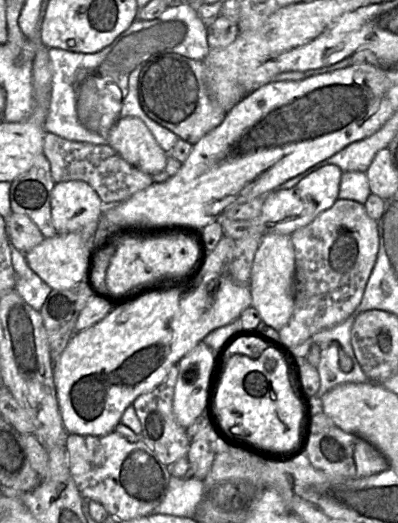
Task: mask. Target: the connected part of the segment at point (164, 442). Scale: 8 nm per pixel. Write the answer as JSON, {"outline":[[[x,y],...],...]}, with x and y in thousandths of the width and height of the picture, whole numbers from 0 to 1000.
{"outline":[[[435,698],[415,725],[394,740],[347,757],[329,774],[339,782],[357,816],[357,845],[384,860],[420,891],[470,874],[480,851],[467,818],[447,809],[435,790],[435,759],[445,719],[447,698]]]}

